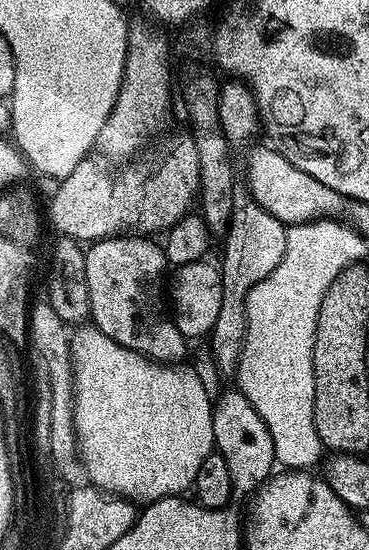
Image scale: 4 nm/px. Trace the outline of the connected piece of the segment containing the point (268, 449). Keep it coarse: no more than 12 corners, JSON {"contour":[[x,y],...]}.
{"contour":[[239,390],[214,401],[214,447],[231,475],[229,503],[272,475],[274,439]]}

